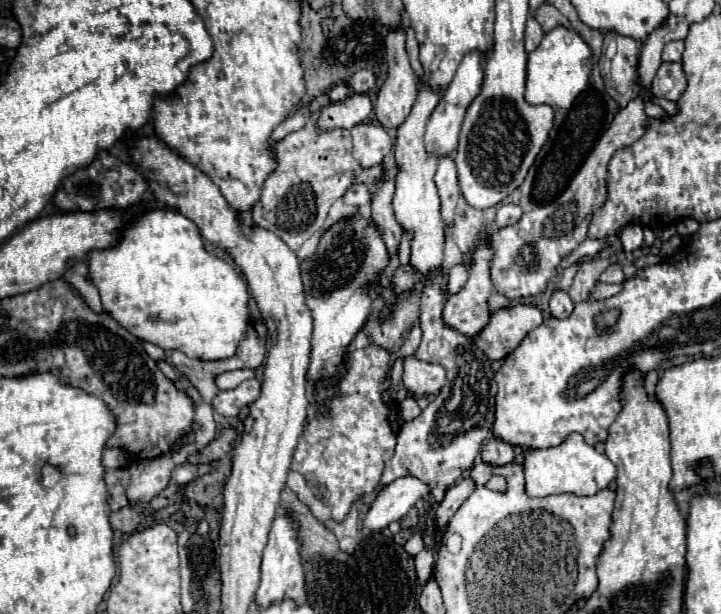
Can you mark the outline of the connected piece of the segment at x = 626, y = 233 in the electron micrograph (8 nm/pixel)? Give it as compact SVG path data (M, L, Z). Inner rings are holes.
M629 224L629 226L625 226L623 230L621 230L621 242L623 242L623 248L625 248L625 252L629 254L629 252L635 252L635 250L639 250L641 248L641 244L643 244L643 228L639 226L639 224Z

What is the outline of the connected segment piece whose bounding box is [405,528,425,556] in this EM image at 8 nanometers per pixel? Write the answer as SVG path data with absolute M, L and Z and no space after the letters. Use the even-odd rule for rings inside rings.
M415 528L415 534L413 534L413 538L411 538L411 540L407 540L405 550L407 550L407 554L417 556L417 554L419 554L423 548L425 548L425 544L423 544L423 536L421 536L419 528Z

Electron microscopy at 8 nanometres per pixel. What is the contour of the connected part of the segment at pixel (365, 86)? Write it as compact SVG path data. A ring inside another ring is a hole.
M359 70L353 74L351 78L351 88L355 92L369 92L371 88L375 88L375 74L369 72L369 70Z

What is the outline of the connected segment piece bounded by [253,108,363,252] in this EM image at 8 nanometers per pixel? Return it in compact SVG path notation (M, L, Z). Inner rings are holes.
M321 108L311 114L307 124L299 132L287 134L277 144L275 152L277 152L279 164L277 164L275 172L267 178L267 182L263 186L263 194L253 208L253 224L257 228L271 230L273 234L277 234L293 252L297 252L305 240L309 240L313 234L317 234L325 228L331 204L335 200L339 200L345 194L345 190L353 184L353 180L363 172L359 162L351 154L351 134L349 134L349 130L345 130L345 128L335 128L335 130L327 130L327 132L319 130L317 128L319 112L321 112Z

